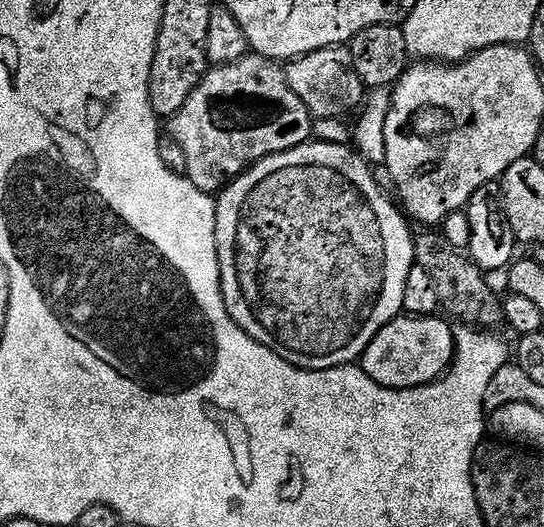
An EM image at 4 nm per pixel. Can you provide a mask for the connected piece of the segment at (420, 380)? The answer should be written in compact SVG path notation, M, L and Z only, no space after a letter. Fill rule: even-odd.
M439 316L394 318L367 345L361 359L362 370L377 384L394 390L415 389L439 381L455 359L456 331L447 322L442 322Z

